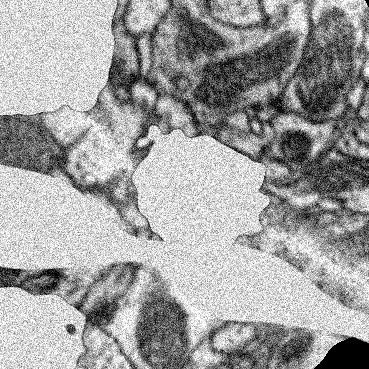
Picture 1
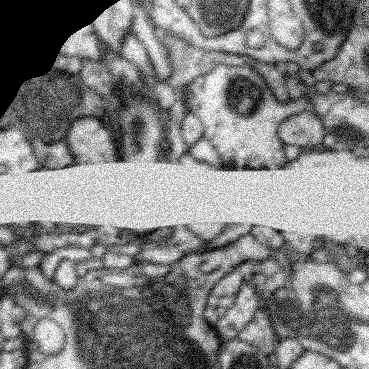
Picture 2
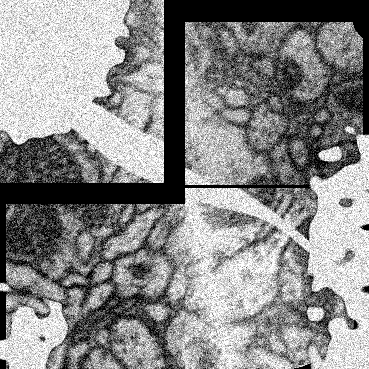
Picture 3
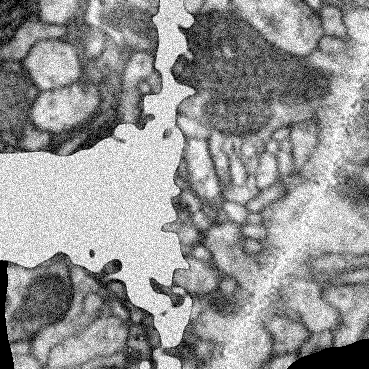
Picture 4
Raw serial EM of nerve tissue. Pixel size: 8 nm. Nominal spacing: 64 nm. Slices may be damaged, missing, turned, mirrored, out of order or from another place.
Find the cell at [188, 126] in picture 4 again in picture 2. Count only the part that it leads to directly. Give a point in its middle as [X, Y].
[150, 269]

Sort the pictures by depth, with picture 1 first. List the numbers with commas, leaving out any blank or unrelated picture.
1, 3, 2, 4

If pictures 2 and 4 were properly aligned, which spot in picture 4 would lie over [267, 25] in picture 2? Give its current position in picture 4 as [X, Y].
[91, 323]

